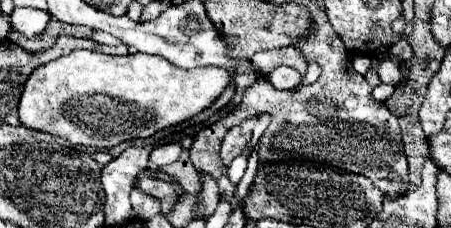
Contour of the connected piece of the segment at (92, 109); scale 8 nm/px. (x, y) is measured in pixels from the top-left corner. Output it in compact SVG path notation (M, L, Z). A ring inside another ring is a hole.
M73 51L37 67L19 99L21 125L63 137L73 145L111 149L123 141L145 139L193 119L225 91L231 71L223 67L179 69L159 55L105 55ZM71 103L79 103L71 107Z

